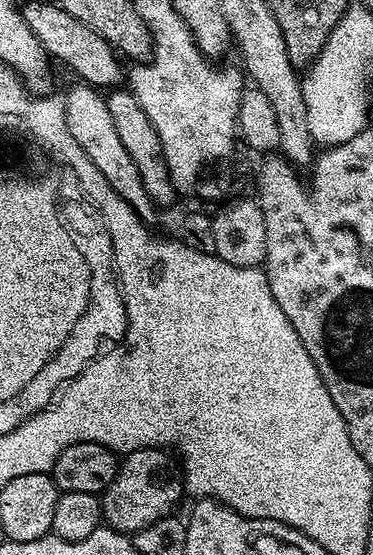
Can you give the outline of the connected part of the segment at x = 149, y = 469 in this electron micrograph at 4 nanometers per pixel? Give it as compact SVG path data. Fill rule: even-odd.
M147 447L144 451L131 451L118 464L118 472L108 485L108 489L102 492L102 518L105 526L111 527L114 531L133 533L152 525L152 521L160 521L164 516L171 514L178 503L178 498L184 495L184 480L179 468L169 459L165 450L156 447Z

